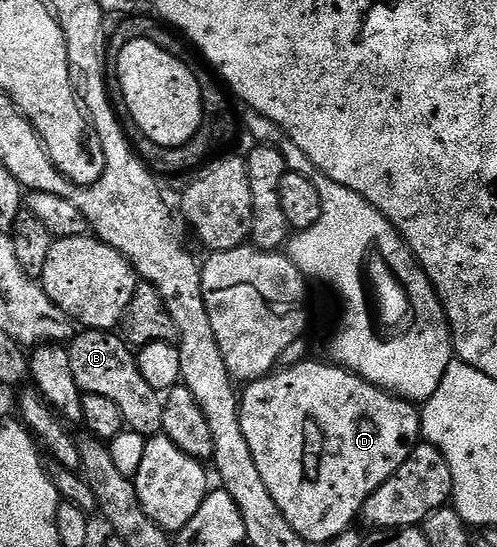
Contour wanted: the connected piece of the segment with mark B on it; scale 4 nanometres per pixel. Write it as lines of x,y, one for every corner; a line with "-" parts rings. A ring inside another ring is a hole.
83,329
69,339
68,349
72,377
76,379
78,389
83,394
104,396
112,400
112,404
120,408
123,423
129,429
145,436
146,439
149,440
162,434
163,395
157,390
148,388
144,376
140,376
135,351
131,349
121,333

